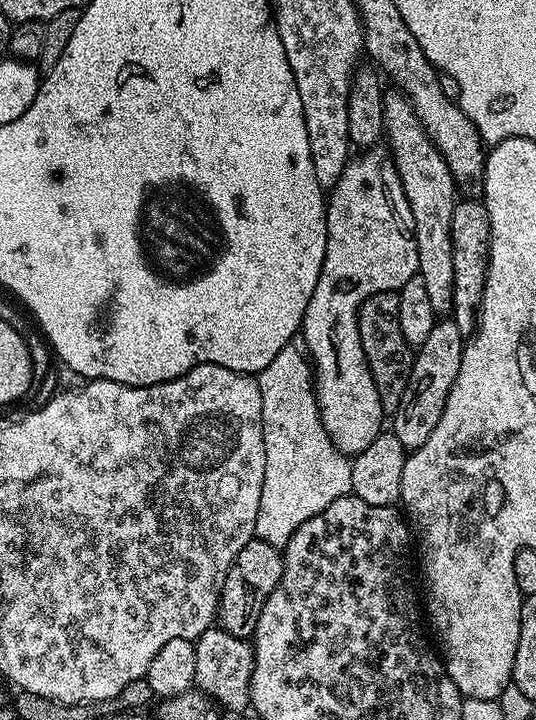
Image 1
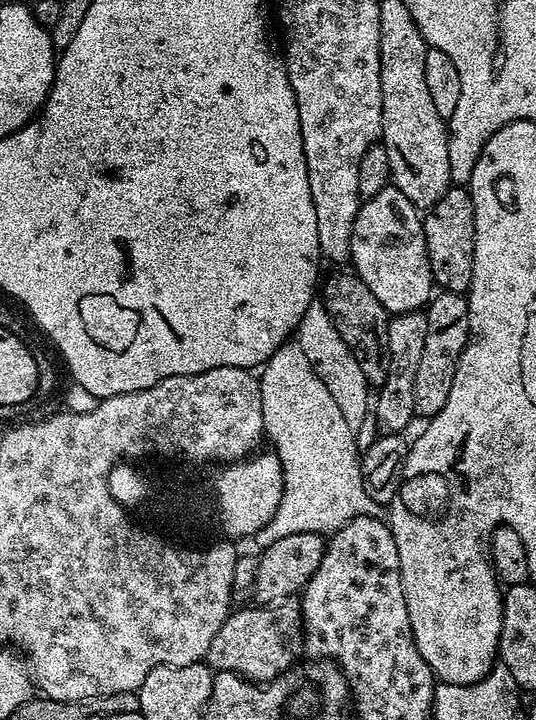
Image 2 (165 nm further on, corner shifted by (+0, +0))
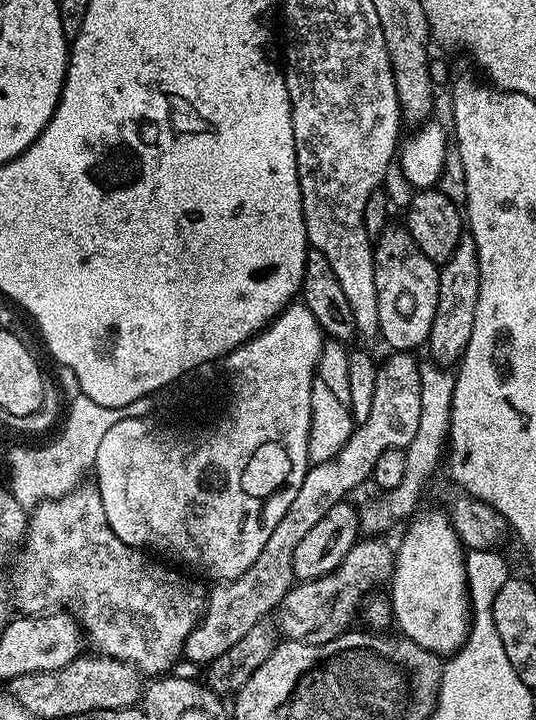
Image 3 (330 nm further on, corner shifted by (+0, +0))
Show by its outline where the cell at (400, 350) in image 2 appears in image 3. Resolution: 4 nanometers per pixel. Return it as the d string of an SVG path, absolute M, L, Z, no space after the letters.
M396 350L393 351L388 357L384 364L381 363L381 366L377 369L375 376L375 388L374 388L374 396L372 396L372 405L370 409L370 416L368 416L367 420L365 420L362 424L357 425L356 429L353 429L352 434L349 436L344 447L339 450L336 456L330 458L328 461L313 463L307 473L305 474L305 478L298 489L298 493L296 497L294 497L292 503L290 503L289 507L286 509L286 513L282 515L281 521L278 522L277 526L274 526L273 533L270 534L269 541L266 542L266 545L262 546L262 551L258 554L256 561L254 561L253 565L249 567L243 574L240 574L238 578L218 582L215 583L207 598L205 599L205 607L204 611L201 615L201 620L196 624L194 630L186 638L186 642L184 643L184 650L182 653L183 659L186 661L187 659L192 662L202 662L202 664L212 663L213 660L217 660L222 654L224 654L227 650L234 645L235 642L238 642L239 639L244 638L246 636L247 631L252 630L256 624L261 623L267 616L265 616L271 609L277 609L284 600L285 594L289 591L294 583L295 576L293 574L293 558L294 558L294 549L297 546L298 542L302 540L303 535L307 533L330 510L330 507L341 503L352 490L356 489L362 482L365 481L367 483L371 474L373 472L373 468L376 462L378 462L379 455L384 454L386 450L390 449L407 449L407 446L410 442L413 441L415 431L418 430L419 425L419 415L421 414L422 408L422 398L421 398L421 372L420 372L420 362L419 359L415 359L415 356L411 351L408 350Z

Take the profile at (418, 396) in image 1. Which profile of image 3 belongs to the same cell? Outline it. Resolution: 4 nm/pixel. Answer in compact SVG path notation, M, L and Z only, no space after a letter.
M472 235L461 236L456 249L445 264L439 265L439 269L438 306L434 310L434 322L430 326L426 351L432 355L429 357L435 363L452 366L463 356L470 342L470 330L474 330L474 310L478 302L480 285L480 263Z

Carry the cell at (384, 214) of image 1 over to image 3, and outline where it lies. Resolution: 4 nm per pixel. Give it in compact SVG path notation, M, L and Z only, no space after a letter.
M389 226L375 237L372 250L374 258L374 286L378 290L378 322L380 323L379 335L392 350L416 350L416 347L427 345L430 326L434 322L434 310L438 306L438 278L440 269L410 238L407 227Z

